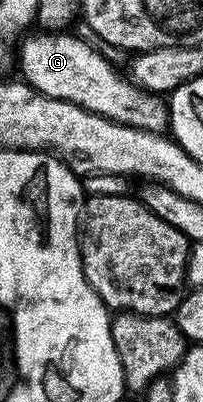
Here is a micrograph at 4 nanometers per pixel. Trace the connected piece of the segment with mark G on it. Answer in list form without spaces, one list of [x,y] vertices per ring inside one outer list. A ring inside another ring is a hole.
[[[71,32],[37,33],[23,37],[20,42],[20,49],[16,54],[16,62],[19,67],[22,65],[23,75],[21,74],[21,77],[26,85],[31,86],[34,90],[39,90],[44,96],[68,100],[94,114],[110,118],[114,122],[122,122],[125,126],[135,126],[141,130],[153,130],[155,132],[165,131],[169,127],[168,102],[161,93],[151,93],[139,87],[123,71],[121,74],[96,47],[89,46],[84,39],[77,38],[76,35],[70,34]]]

